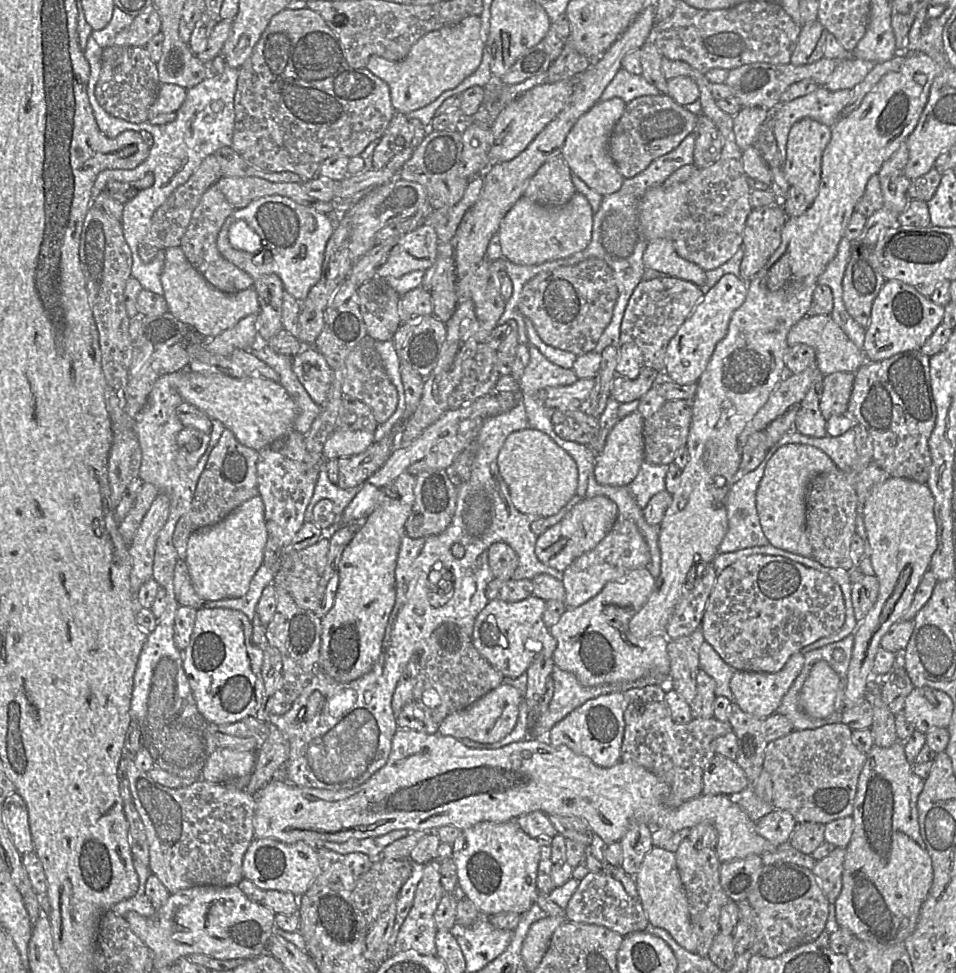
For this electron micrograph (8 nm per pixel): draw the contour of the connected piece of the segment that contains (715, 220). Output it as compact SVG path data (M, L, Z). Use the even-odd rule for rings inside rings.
M664 57L662 71L667 80L687 76L695 81L700 92L701 113L714 122L722 136L723 146L715 163L698 169L684 182L648 189L639 203L639 221L647 242L667 239L680 257L708 271L724 264L741 248L746 220L753 209L742 150L735 139L734 117L717 106L710 91L710 82L704 74L682 61Z

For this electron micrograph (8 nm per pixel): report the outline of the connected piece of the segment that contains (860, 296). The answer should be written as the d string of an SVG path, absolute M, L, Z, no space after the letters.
M852 242L842 280L843 302L849 315L865 330L872 304L886 283L874 248Z

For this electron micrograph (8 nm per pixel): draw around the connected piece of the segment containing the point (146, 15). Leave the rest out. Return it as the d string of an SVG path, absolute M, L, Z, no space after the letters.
M150 9L135 16L133 21L116 35L112 45L145 47L160 32L161 18L155 9Z

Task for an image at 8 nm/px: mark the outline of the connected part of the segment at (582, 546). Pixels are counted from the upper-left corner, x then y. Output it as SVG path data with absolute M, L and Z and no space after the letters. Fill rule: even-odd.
M606 496L582 498L556 525L538 537L535 553L546 566L564 572L578 557L594 549L607 535L618 517L618 507Z

